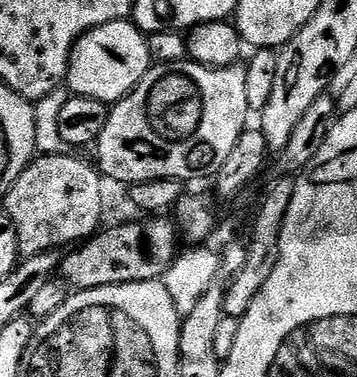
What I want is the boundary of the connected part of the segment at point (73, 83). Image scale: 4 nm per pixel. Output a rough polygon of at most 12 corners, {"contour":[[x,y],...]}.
{"contour":[[128,19],[72,46],[66,87],[115,105],[153,62]]}

